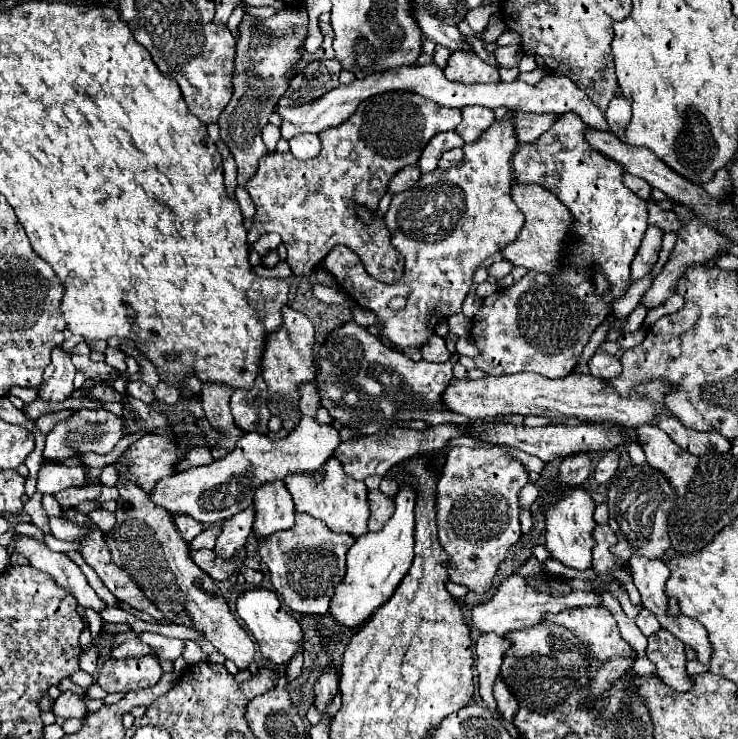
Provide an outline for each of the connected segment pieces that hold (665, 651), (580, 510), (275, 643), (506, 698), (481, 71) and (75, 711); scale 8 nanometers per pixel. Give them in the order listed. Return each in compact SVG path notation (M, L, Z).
M661 629L655 635L649 635L647 657L657 667L657 675L673 691L689 691L693 687L685 671L685 645L673 637L667 629Z
M581 485L571 487L571 491L563 491L563 495L559 495L559 501L551 503L545 509L547 549L553 559L557 559L573 569L579 569L579 571L591 567L591 549L595 545L595 541L591 537L591 531L595 527L593 511L595 511L595 503Z
M251 589L245 591L237 597L237 615L243 619L243 623L247 625L247 629L251 631L251 635L255 637L255 641L259 643L259 649L263 653L265 659L277 663L277 665L287 665L291 661L291 657L295 655L295 651L301 645L301 627L297 623L297 619L289 613L289 609L283 607L283 603L279 601L279 597L275 595L275 591L269 589Z
M497 677L497 681L495 681L493 695L495 695L495 701L497 701L497 709L499 709L499 713L501 713L501 719L513 723L519 707L517 707L515 697L509 693L507 685L501 681L501 677Z
M453 51L447 67L445 67L447 79L453 81L463 81L463 83L497 83L499 73L487 65L485 61L479 59L477 53L473 51Z
M65 691L55 699L53 713L57 717L63 717L63 719L69 719L69 717L83 719L83 715L87 715L87 707L85 707L85 701L83 701L81 695Z

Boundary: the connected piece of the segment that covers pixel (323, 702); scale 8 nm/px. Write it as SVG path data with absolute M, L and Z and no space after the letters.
M327 667L321 673L321 677L317 679L317 683L315 683L315 707L317 707L317 711L319 711L319 715L321 715L321 719L325 723L331 723L331 719L333 719L331 715L325 713L325 709L333 701L333 697L339 693L337 679L339 679L337 677L337 671L331 669L331 667Z

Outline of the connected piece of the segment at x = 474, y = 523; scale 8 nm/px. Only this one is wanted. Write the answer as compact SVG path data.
M451 447L437 481L437 529L449 555L449 579L483 595L507 549L521 537L517 495L529 481L527 469L501 447Z

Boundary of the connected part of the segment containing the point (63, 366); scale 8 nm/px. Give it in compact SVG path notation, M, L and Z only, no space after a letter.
M61 347L53 349L51 353L55 373L39 387L39 399L43 401L65 401L75 391L73 377L75 377L75 365L71 363L69 353L65 353Z

